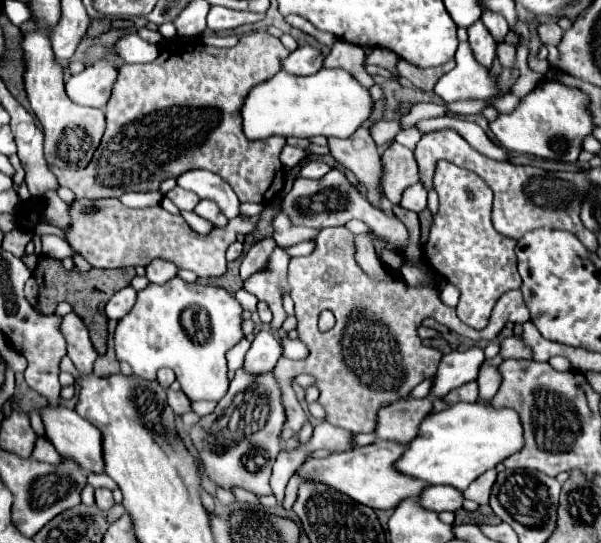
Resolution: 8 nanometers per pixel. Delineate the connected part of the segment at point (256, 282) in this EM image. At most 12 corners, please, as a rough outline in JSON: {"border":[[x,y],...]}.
{"border":[[277,247],[263,273],[245,289],[267,301],[271,329],[279,331],[287,313],[281,291],[287,289],[289,255]]}

